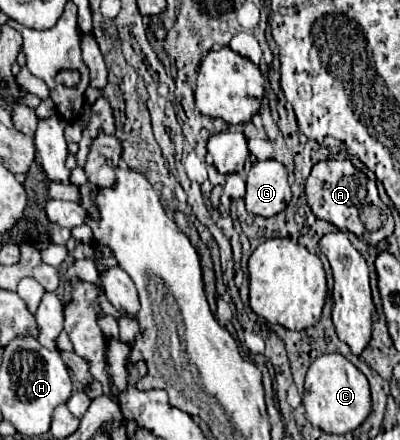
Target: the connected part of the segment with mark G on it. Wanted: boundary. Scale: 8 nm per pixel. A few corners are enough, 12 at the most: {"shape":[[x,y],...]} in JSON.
{"shape":[[278,160],[252,164],[246,210],[276,216],[292,198]]}

